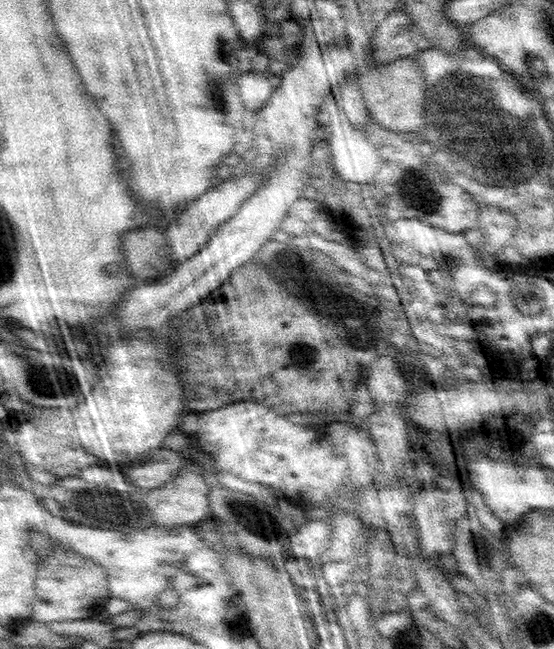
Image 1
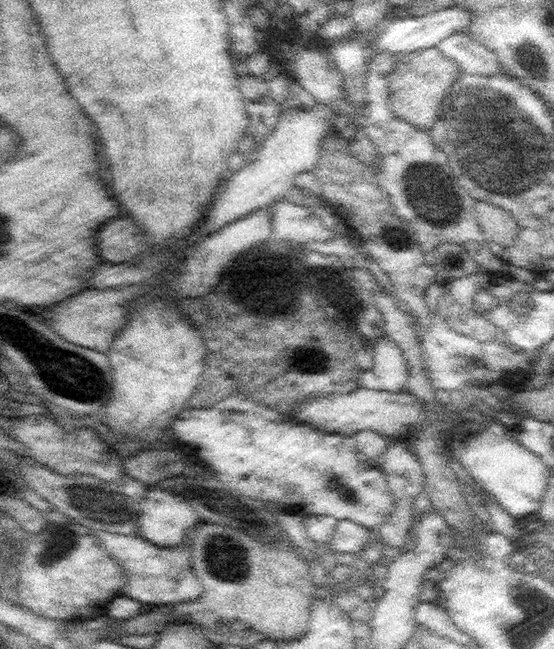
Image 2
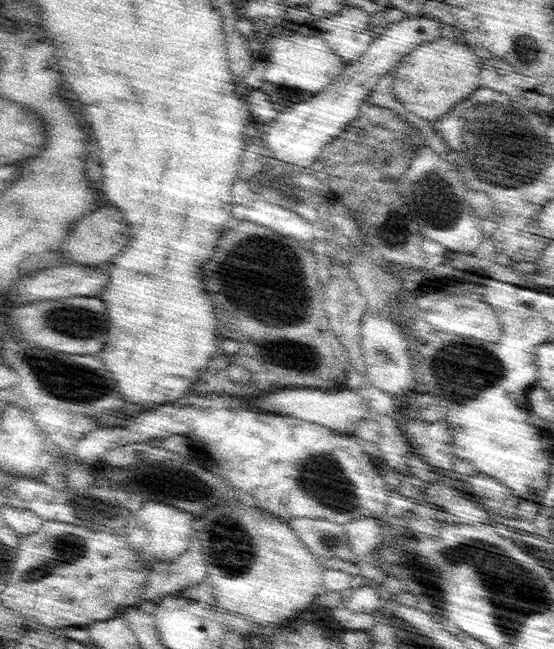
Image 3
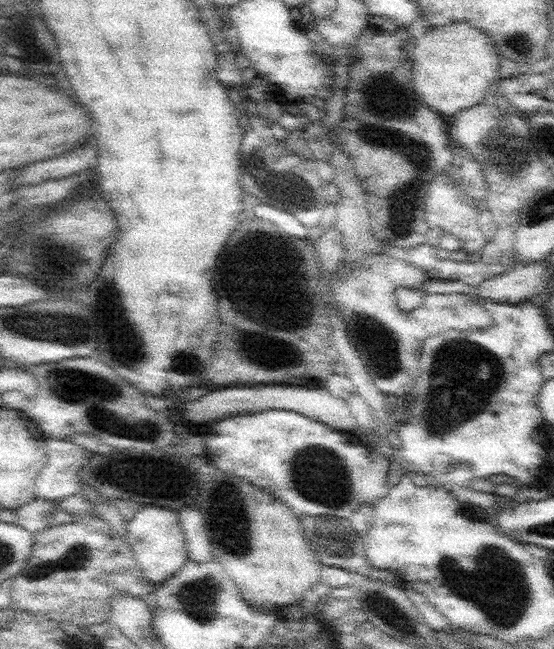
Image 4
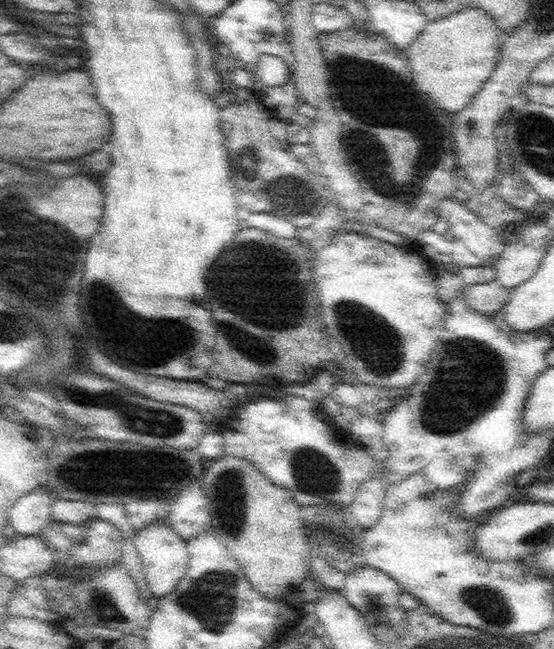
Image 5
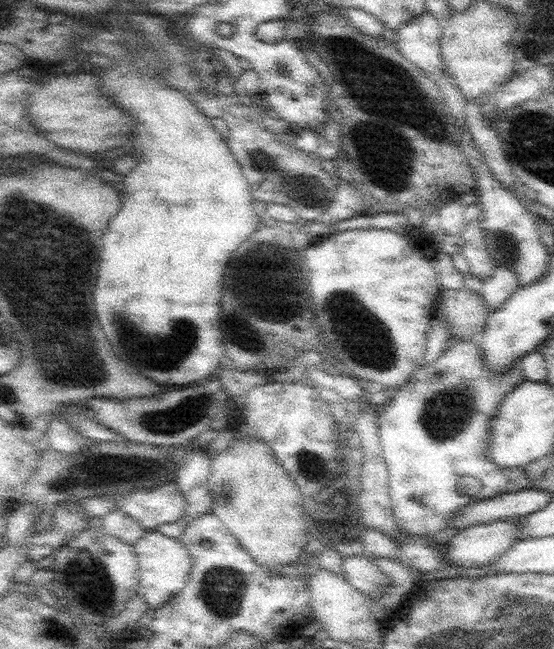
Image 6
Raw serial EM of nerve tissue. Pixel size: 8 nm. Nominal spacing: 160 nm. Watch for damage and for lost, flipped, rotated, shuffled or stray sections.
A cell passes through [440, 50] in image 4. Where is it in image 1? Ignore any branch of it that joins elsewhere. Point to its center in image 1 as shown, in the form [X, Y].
[394, 94]

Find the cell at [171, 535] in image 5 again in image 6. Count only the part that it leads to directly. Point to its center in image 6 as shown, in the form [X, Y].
[165, 564]

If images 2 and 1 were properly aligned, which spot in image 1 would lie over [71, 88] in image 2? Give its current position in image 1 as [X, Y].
[79, 78]

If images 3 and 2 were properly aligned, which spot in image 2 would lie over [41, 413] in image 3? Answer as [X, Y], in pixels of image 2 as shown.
[51, 408]

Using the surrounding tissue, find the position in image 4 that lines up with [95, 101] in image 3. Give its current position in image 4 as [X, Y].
[95, 101]

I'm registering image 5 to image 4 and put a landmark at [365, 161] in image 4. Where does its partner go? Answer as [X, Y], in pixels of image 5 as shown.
[359, 163]

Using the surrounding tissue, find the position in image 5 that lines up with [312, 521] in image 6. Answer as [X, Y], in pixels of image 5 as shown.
[309, 522]

